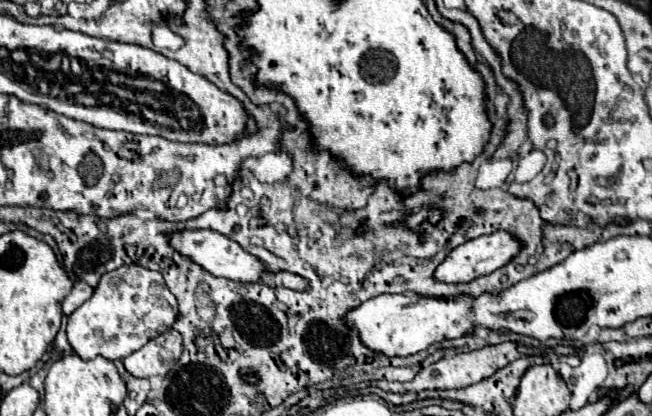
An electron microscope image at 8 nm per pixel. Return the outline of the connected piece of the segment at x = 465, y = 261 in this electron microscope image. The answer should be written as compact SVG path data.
M494 232L490 236L480 236L474 240L468 240L460 246L456 246L454 250L448 252L448 256L444 258L444 262L440 262L440 266L436 266L436 280L440 282L472 282L478 276L486 276L492 274L496 268L508 264L512 260L512 256L516 256L520 252L520 242L510 236L508 232Z

